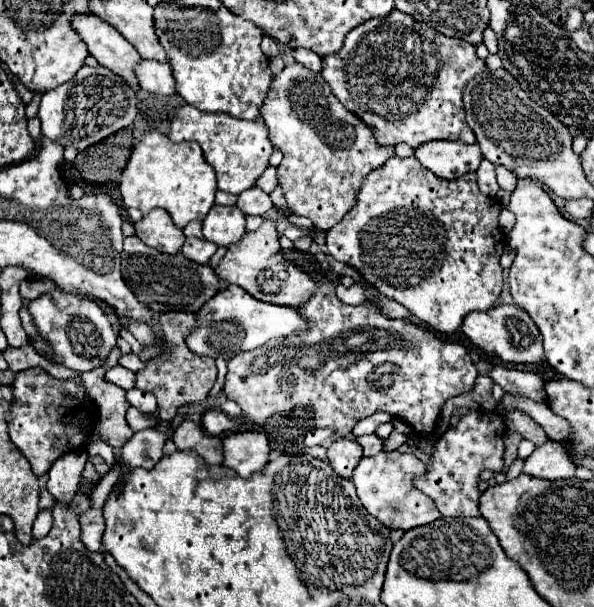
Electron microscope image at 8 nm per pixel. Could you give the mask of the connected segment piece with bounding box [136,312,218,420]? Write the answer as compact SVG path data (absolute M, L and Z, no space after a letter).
M164 312L160 316L160 332L164 340L164 350L160 356L148 360L142 370L136 372L136 388L152 392L158 400L158 412L164 416L164 420L172 420L178 406L188 402L202 402L212 384L216 382L218 368L214 364L214 358L210 356L198 356L186 346L186 334L190 334L196 328L196 314L190 312Z

